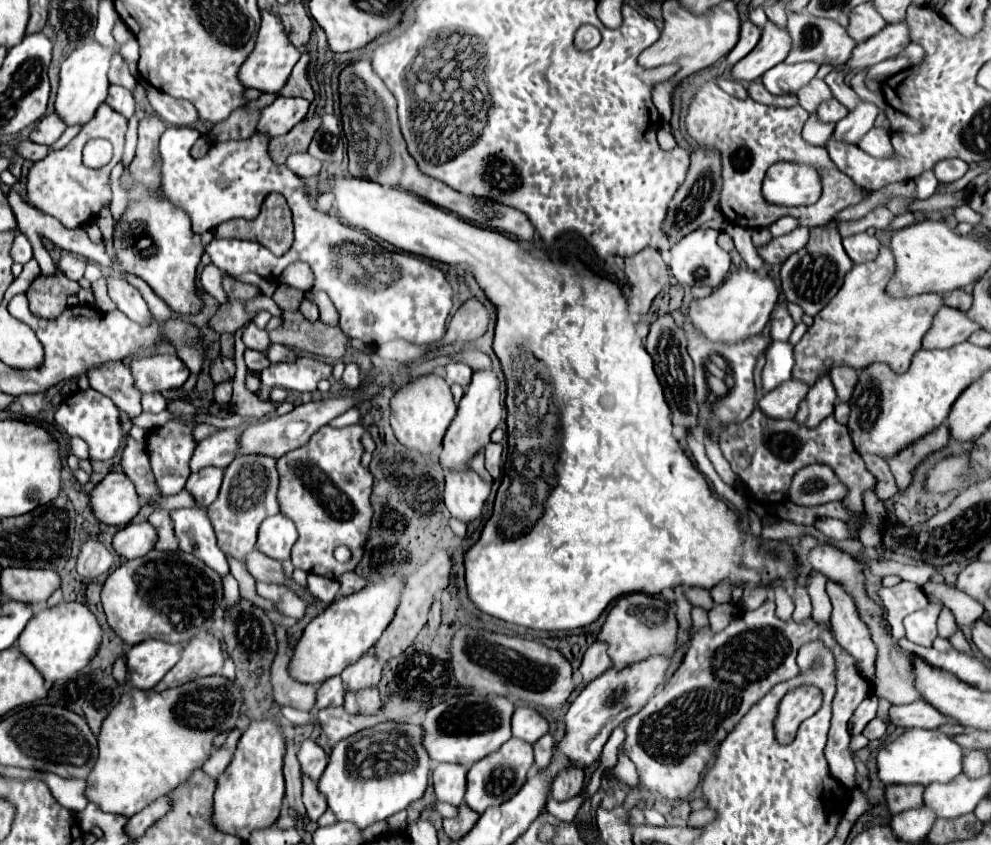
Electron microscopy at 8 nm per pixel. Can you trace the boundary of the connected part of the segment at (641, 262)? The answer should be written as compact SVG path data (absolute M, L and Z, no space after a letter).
M648 246L642 252L626 258L626 276L640 298L640 312L646 314L654 296L670 282L670 270L658 248Z

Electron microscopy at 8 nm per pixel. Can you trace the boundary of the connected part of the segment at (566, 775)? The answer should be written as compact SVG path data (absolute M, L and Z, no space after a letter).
M580 768L562 770L552 782L552 798L558 802L570 800L582 792L582 784L584 784L584 770Z

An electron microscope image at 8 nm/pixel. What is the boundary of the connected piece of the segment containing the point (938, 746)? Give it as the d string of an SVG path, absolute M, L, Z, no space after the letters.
M906 730L894 742L886 744L878 756L878 778L884 784L922 784L928 786L932 782L950 782L962 772L964 750L940 730Z

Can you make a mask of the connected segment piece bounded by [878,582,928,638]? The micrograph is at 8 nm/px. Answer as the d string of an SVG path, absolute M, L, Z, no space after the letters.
M900 582L894 588L882 588L878 594L882 598L888 622L892 622L892 630L898 632L898 638L904 636L904 626L902 626L904 616L922 610L928 604L928 598L924 596L922 588L912 582Z

